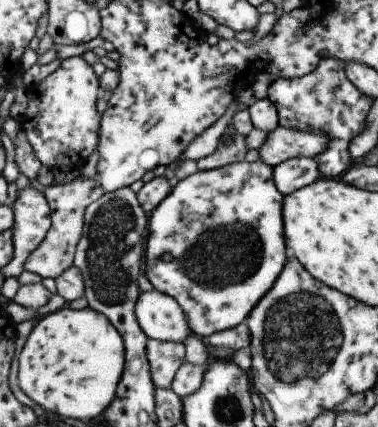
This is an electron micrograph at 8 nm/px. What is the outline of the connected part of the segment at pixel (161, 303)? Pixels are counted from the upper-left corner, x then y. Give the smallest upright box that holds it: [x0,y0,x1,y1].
[135,289,195,344]

